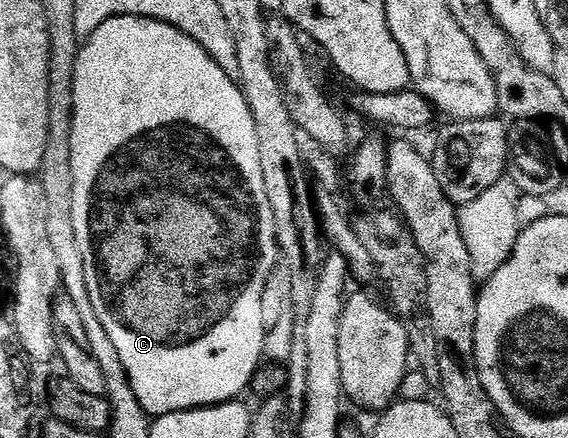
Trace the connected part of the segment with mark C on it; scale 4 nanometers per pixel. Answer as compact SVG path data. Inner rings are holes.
M125 16L125 17L124 17L124 18L110 18L110 19L109 19L109 20L105 20L105 24L101 24L101 25L100 25L100 26L99 26L99 27L98 27L98 28L97 28L97 32L93 32L93 33L92 33L92 34L91 34L91 37L90 37L90 38L88 38L88 39L86 39L86 41L84 41L84 42L83 42L83 43L82 43L82 46L81 46L81 49L80 49L80 52L79 52L79 57L78 57L78 58L76 58L76 59L75 59L75 87L74 87L74 88L73 88L73 124L72 124L72 125L71 125L71 147L72 147L72 148L73 148L73 229L75 229L75 231L77 231L77 244L81 244L81 256L82 256L82 257L83 257L83 258L84 258L84 259L85 259L85 281L87 281L87 283L89 283L89 300L93 300L93 308L97 308L97 317L99 317L99 319L100 319L100 320L101 320L101 324L105 324L105 332L109 332L109 340L113 340L113 344L114 344L114 346L115 346L115 347L117 347L117 353L119 353L119 354L120 354L120 356L121 356L121 364L125 364L125 372L129 372L129 380L130 380L130 381L131 381L131 383L132 383L132 384L133 384L133 392L137 392L137 400L141 400L141 408L145 408L145 409L146 409L146 410L147 410L147 412L148 412L148 414L150 414L150 415L152 415L152 416L158 416L158 415L160 415L160 414L172 414L172 413L173 413L173 412L177 412L177 411L178 411L178 410L198 410L198 409L200 409L200 408L202 408L202 407L204 407L204 406L217 406L217 405L219 405L219 403L220 403L220 402L230 402L230 401L232 401L232 400L235 400L235 399L238 399L238 398L239 398L239 397L240 397L240 395L239 395L239 393L241 393L241 392L242 392L242 390L244 390L244 391L246 391L246 390L247 390L247 389L248 389L248 387L250 387L250 384L251 384L251 378L252 378L252 377L254 377L254 375L255 375L255 372L256 372L256 370L257 370L257 369L259 369L259 367L260 367L260 366L261 366L261 363L262 363L262 362L263 362L263 361L264 361L264 355L263 355L263 345L264 345L264 344L265 344L265 340L266 340L266 334L267 334L267 332L268 332L268 330L266 330L266 328L264 328L264 327L263 327L263 321L262 321L262 320L261 320L261 292L265 292L265 284L266 284L266 283L267 283L267 281L269 281L269 279L271 279L271 275L272 275L272 274L274 274L274 273L275 273L275 271L276 271L276 269L277 269L277 267L278 267L278 266L279 266L279 265L280 265L280 262L281 262L281 255L280 255L280 253L279 253L279 241L278 241L278 240L277 240L277 228L276 228L276 227L275 227L275 221L274 221L274 220L273 220L273 208L269 208L269 192L265 192L265 172L264 172L264 171L263 171L263 169L262 169L262 168L261 168L261 144L260 144L260 143L259 143L259 137L258 137L258 136L257 136L257 124L256 124L256 123L255 123L255 120L254 120L254 118L253 118L253 112L252 112L252 111L251 111L251 109L250 109L250 108L249 108L249 104L248 104L248 103L247 103L247 97L246 97L246 96L244 96L244 94L243 94L243 92L242 92L242 89L240 89L240 87L239 87L239 86L238 86L238 85L237 85L237 82L236 82L236 79L235 79L235 82L234 82L234 80L233 80L233 79L231 79L231 77L232 77L232 75L231 75L231 74L230 74L230 73L228 73L228 71L226 71L226 70L224 70L224 69L223 69L223 67L222 67L222 66L219 66L219 65L217 65L217 63L215 63L215 62L214 62L214 61L213 61L213 59L211 59L211 58L210 58L210 57L209 57L209 55L207 55L207 53L205 53L205 51L204 51L204 50L203 50L203 47L201 47L201 46L199 46L199 45L198 45L198 44L197 44L197 43L196 43L196 42L195 42L195 41L194 41L194 40L193 40L193 39L192 39L192 38L190 38L190 36L188 36L188 34L186 34L186 33L185 33L185 32L181 32L181 31L180 31L180 30L178 30L178 29L177 29L177 28L173 28L173 27L172 27L172 26L171 26L171 25L170 25L170 24L169 24L169 23L168 23L168 22L158 22L158 21L157 21L157 19L156 19L156 18L134 18L134 17L133 17L133 16Z

